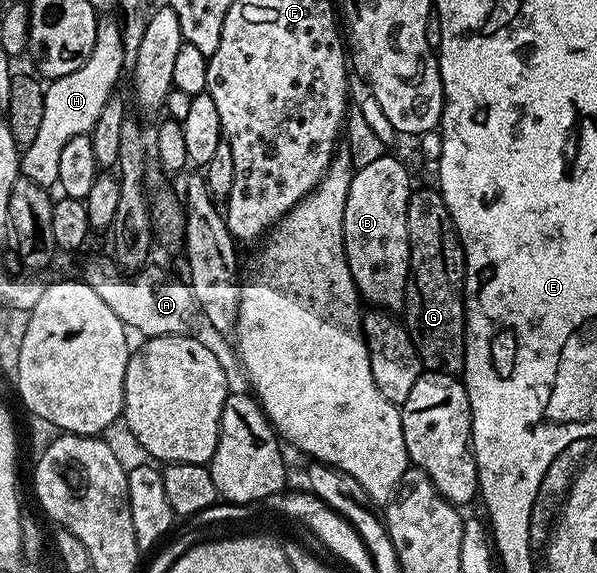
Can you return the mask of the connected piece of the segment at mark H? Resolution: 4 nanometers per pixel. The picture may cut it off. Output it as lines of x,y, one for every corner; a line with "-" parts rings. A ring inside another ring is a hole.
98,23
91,58
87,58
87,62
83,62
79,70
61,76
58,80
50,80
46,85
43,119
38,137
29,148
22,151
19,158
19,172
24,179
48,188
57,184
59,157
64,146
71,138
92,133
100,111
106,106
107,98
114,95
116,88
113,87
121,76
121,67
124,64
126,67
127,57
123,50
120,27
116,23

